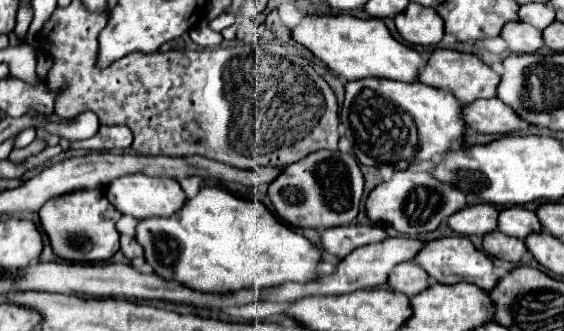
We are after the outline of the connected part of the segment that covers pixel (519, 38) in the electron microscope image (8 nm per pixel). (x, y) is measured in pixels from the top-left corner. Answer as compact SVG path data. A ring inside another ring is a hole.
M526 22L506 24L502 30L502 38L508 42L510 50L516 54L534 54L544 48L542 32Z

